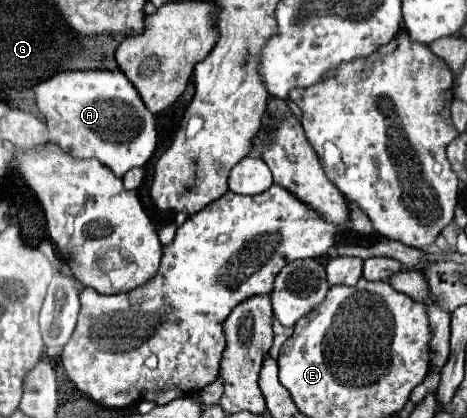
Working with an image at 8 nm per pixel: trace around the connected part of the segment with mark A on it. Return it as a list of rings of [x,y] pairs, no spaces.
[[[85,69],[85,71],[59,71],[53,77],[37,83],[33,87],[35,101],[41,115],[49,127],[49,141],[61,147],[75,159],[99,159],[105,167],[109,167],[117,177],[123,177],[131,167],[143,167],[155,151],[157,131],[155,117],[145,109],[141,97],[135,93],[137,89],[129,83],[129,79],[119,71],[109,69]]]

